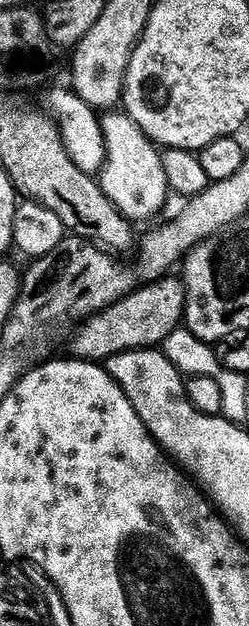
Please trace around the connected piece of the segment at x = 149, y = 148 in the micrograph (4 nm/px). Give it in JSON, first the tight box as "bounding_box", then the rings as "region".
{"bounding_box":[101,113,169,221],"region":[[[125,113],[104,114],[101,122],[107,142],[107,163],[101,172],[101,186],[109,201],[128,221],[151,219],[158,211],[160,214],[167,206],[169,194],[160,148]]]}

